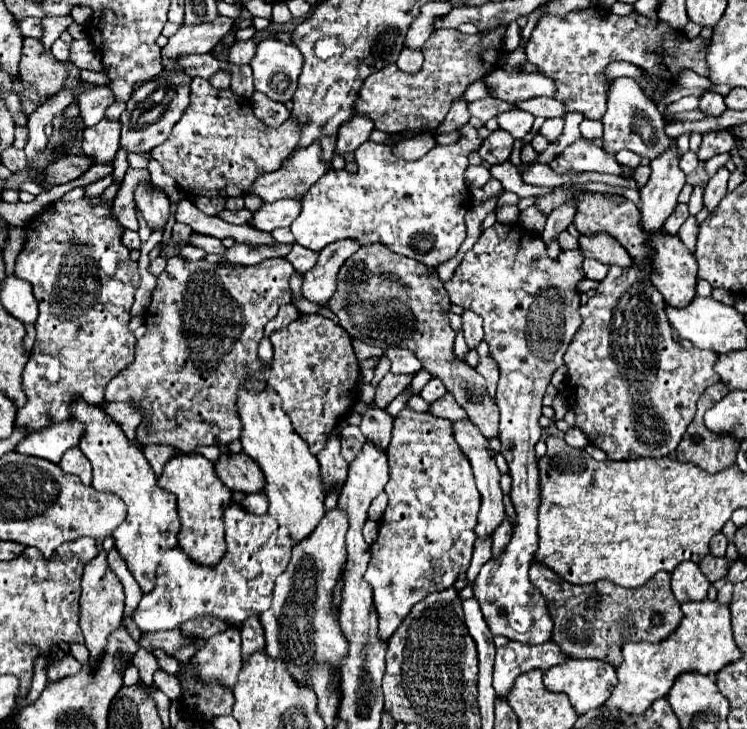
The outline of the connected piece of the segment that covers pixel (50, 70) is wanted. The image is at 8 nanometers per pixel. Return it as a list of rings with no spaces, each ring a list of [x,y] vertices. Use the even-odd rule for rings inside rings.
[[[26,37],[18,64],[18,76],[24,86],[22,94],[18,94],[22,112],[30,116],[49,96],[61,90],[68,75],[63,63],[51,52],[46,52],[41,40]]]

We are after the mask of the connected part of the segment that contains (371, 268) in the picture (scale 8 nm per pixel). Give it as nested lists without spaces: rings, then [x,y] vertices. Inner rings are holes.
[[[380,244],[360,248],[344,262],[338,276],[338,290],[328,300],[328,308],[336,314],[338,324],[356,340],[370,346],[406,348],[412,350],[422,366],[444,382],[456,402],[468,412],[468,418],[490,440],[498,438],[498,408],[496,400],[486,392],[486,380],[454,354],[454,330],[446,312],[450,312],[450,298],[434,268],[396,256]]]

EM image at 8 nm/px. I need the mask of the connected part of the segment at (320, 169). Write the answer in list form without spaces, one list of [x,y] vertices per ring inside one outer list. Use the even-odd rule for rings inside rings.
[[[310,144],[288,156],[280,170],[260,176],[248,194],[254,194],[264,202],[276,202],[282,198],[300,200],[302,194],[328,170],[328,164],[320,160],[320,144]]]

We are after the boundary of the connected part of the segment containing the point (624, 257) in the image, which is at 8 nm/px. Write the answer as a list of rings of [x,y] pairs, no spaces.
[[[596,232],[594,236],[580,236],[578,244],[586,258],[596,258],[608,266],[612,264],[622,266],[622,268],[630,266],[628,252],[608,232]]]

